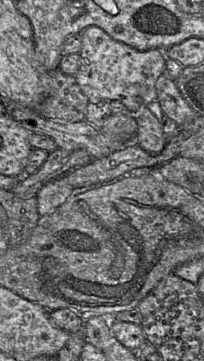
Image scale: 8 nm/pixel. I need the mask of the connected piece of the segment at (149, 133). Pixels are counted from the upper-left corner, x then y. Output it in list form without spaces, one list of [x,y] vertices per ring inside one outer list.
[[[148,107],[139,112],[128,113],[135,114],[138,125],[135,143],[150,154],[160,153],[168,139],[163,133],[159,119],[155,117]]]

